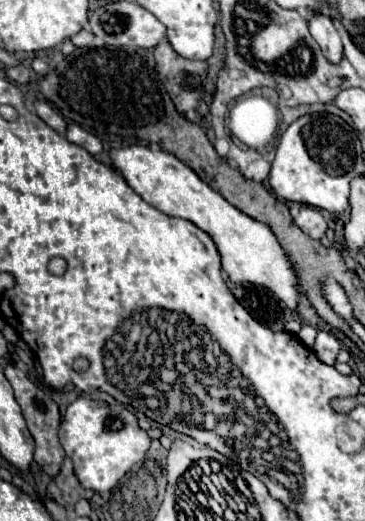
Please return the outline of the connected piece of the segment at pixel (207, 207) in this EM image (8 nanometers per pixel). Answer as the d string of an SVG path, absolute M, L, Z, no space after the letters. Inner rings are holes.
M135 144L125 148L113 148L109 150L109 156L113 160L113 166L123 174L125 182L145 202L169 216L191 220L195 226L199 226L213 238L221 254L221 266L227 272L229 280L265 286L273 290L273 294L281 298L289 308L297 306L297 276L267 224L239 212L219 192L209 188L187 164L183 164L179 158L165 150L153 152L143 144Z

